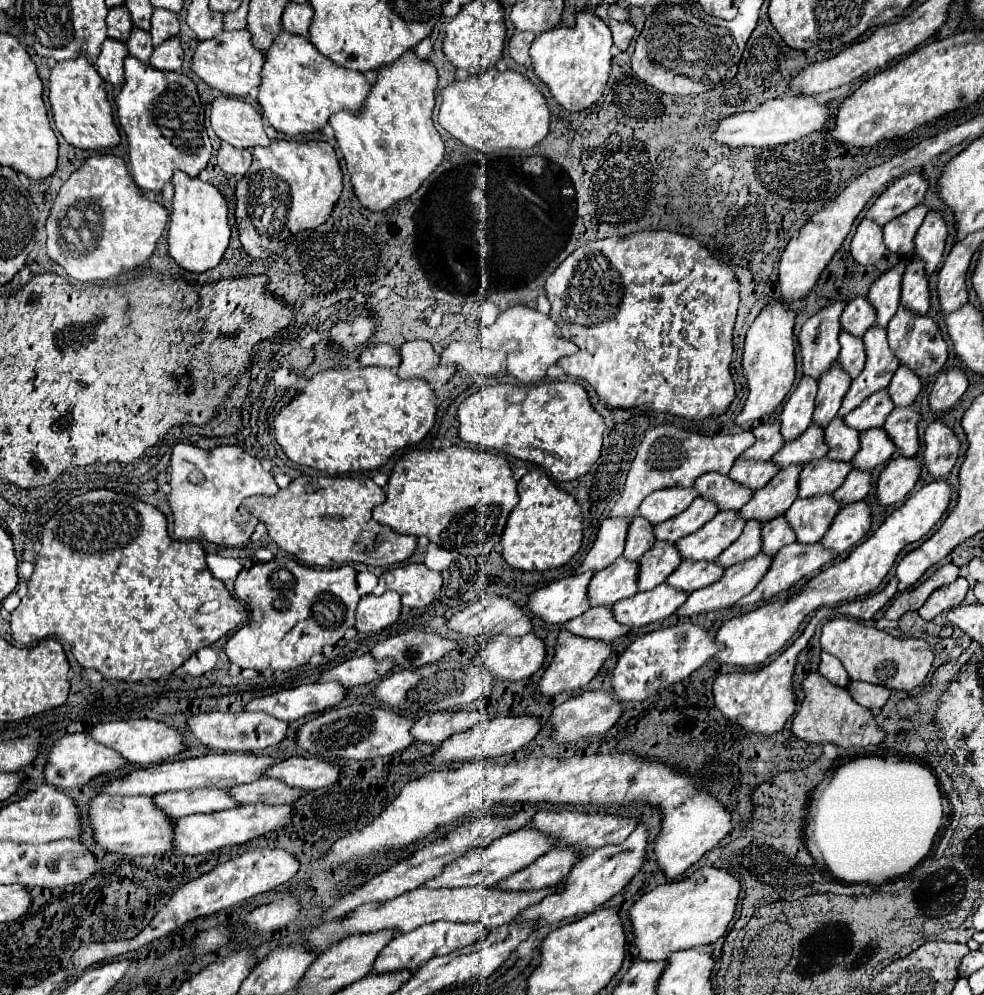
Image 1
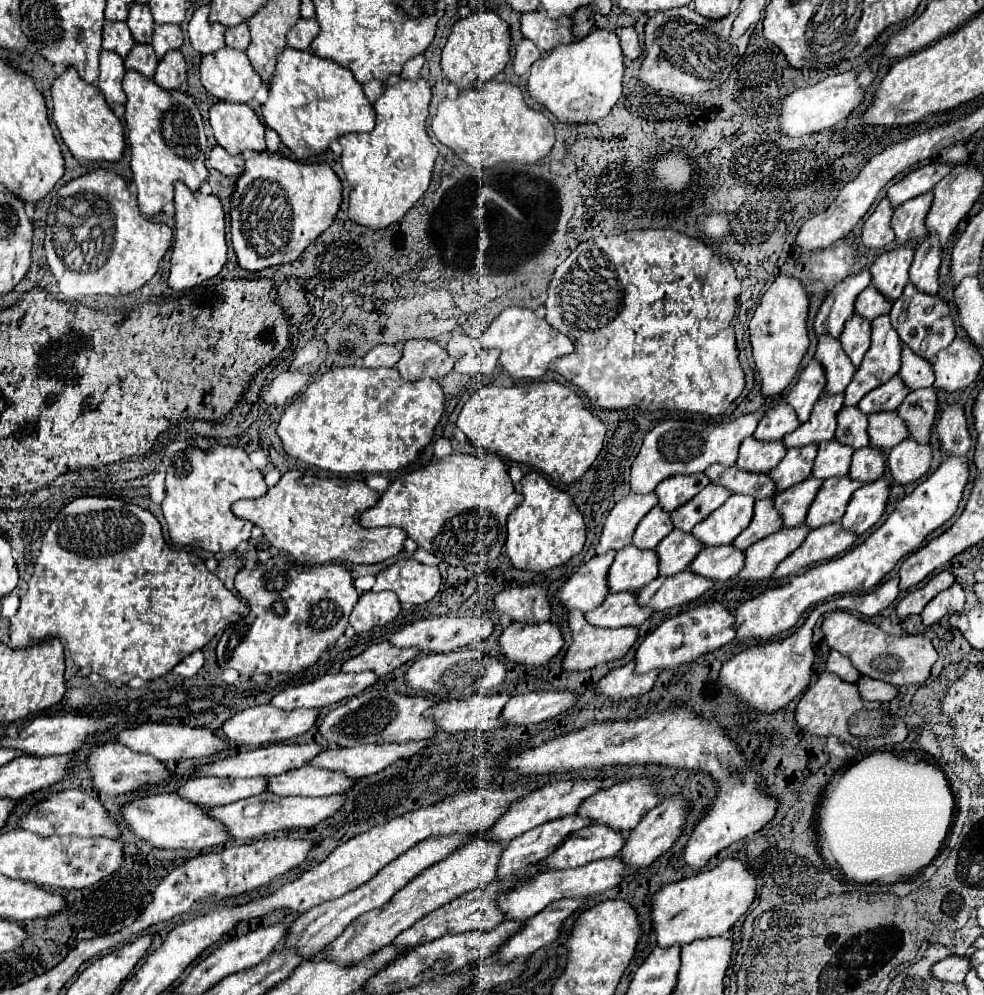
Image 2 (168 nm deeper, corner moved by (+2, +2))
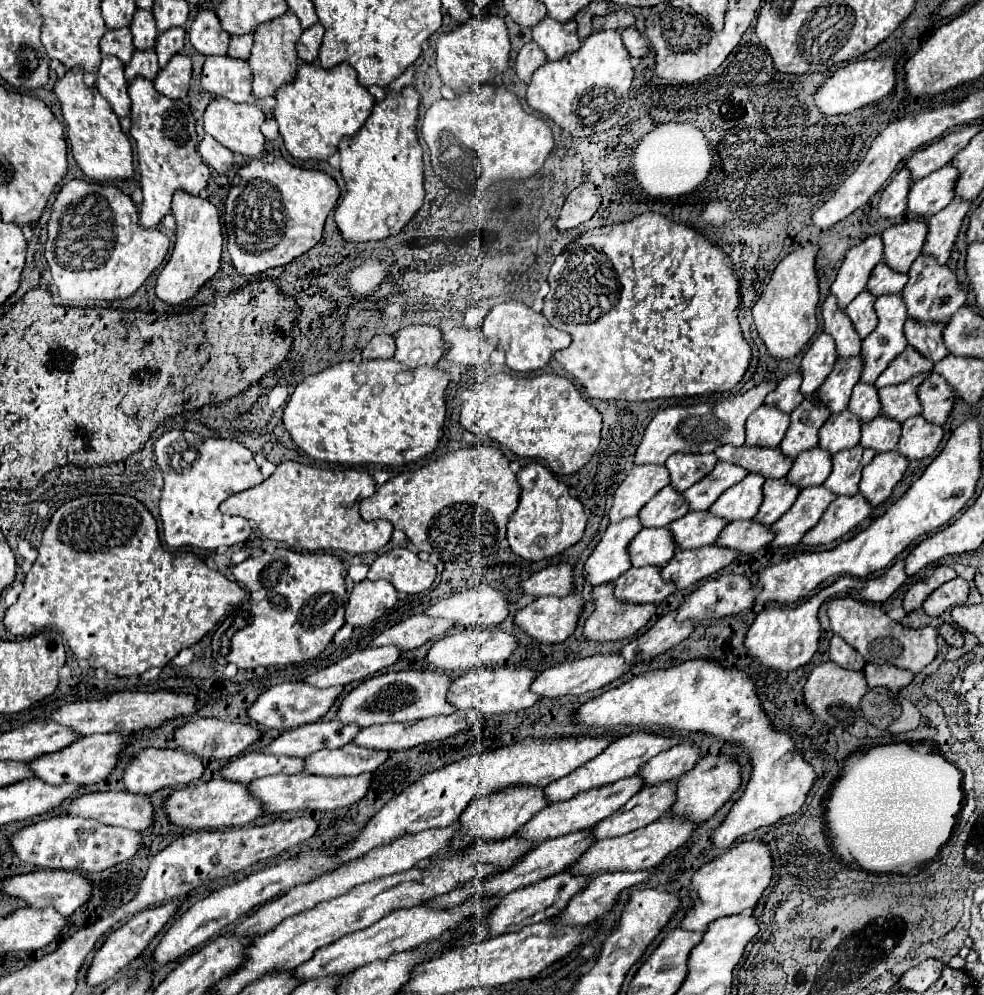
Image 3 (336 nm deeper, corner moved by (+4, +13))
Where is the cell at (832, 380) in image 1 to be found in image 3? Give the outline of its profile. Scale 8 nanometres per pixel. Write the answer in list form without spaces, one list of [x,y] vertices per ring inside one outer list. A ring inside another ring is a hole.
[[[832,296],[826,298],[822,304],[822,318],[824,318],[824,332],[830,334],[836,342],[836,356],[838,358],[854,358],[860,354],[862,340],[856,336],[852,322],[844,310],[836,308],[836,300]]]

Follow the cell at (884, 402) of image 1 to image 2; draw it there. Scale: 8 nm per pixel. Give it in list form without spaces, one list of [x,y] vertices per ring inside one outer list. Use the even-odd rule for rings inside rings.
[[[894,375],[888,383],[870,391],[870,395],[866,395],[858,403],[858,407],[860,407],[860,411],[866,411],[866,415],[872,415],[878,411],[894,411],[900,407],[900,403],[904,401],[904,397],[908,393],[910,393],[910,389],[902,383],[900,375]]]

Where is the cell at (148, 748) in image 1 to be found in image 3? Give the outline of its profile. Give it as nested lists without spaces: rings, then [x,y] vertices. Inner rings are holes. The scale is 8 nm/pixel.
[[[198,718],[190,720],[174,730],[174,742],[184,748],[190,754],[196,754],[200,758],[218,758],[218,760],[232,760],[238,754],[242,754],[250,744],[254,744],[260,738],[260,732],[256,726],[250,724],[232,724],[218,718]]]

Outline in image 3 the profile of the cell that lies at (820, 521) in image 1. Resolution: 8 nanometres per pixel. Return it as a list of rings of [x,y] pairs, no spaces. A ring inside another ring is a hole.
[[[850,448],[848,452],[838,452],[832,456],[832,472],[822,484],[836,496],[854,496],[858,492],[858,480],[862,468],[874,458],[868,448]]]

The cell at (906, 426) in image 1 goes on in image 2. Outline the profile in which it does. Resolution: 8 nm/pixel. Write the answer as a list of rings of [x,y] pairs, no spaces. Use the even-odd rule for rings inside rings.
[[[934,387],[912,391],[898,407],[898,415],[908,423],[910,437],[918,443],[928,443],[938,413],[938,397]]]

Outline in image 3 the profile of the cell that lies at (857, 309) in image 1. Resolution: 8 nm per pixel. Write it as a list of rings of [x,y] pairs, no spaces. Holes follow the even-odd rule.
[[[880,262],[872,274],[870,280],[866,284],[866,290],[872,292],[872,296],[886,296],[886,294],[896,294],[902,292],[904,284],[906,284],[908,276],[890,270],[888,266],[884,266],[884,262]]]

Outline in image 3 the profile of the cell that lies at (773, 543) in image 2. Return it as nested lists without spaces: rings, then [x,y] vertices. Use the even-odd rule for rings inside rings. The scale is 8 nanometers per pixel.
[[[824,486],[802,490],[794,506],[770,526],[774,532],[774,540],[766,548],[774,550],[798,544],[804,532],[810,530],[820,520],[820,516],[824,514],[832,500],[834,500],[832,492],[828,492]]]

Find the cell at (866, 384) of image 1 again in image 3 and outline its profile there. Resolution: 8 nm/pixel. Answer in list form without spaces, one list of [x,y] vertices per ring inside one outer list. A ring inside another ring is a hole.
[[[900,294],[876,298],[874,310],[876,310],[876,316],[878,316],[878,326],[874,328],[874,332],[870,336],[866,336],[862,340],[862,352],[860,352],[860,356],[862,356],[860,382],[864,382],[864,384],[874,384],[876,378],[888,368],[888,364],[908,346],[904,332],[902,332],[902,326],[906,322],[906,308],[904,308],[904,302],[900,300]]]

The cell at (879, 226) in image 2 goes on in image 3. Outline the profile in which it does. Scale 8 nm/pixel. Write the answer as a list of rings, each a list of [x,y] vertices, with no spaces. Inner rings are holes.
[[[902,168],[892,180],[890,184],[884,188],[882,192],[882,198],[880,198],[880,204],[878,204],[878,212],[882,218],[898,218],[904,214],[904,208],[906,208],[906,196],[908,196],[908,190],[910,190],[910,172],[906,168]]]

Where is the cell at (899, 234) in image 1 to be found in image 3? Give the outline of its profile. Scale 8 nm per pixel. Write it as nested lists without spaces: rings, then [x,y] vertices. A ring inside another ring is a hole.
[[[950,164],[932,172],[930,176],[912,184],[908,192],[906,212],[916,218],[928,218],[946,208],[954,198],[954,182],[958,178],[956,168]]]

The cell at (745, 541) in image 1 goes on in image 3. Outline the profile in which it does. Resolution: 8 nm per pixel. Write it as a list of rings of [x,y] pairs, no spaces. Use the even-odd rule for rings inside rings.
[[[784,478],[766,480],[762,490],[764,490],[764,500],[758,514],[754,516],[754,522],[766,524],[766,526],[776,522],[782,514],[786,514],[792,508],[796,496],[800,494],[800,490],[792,488],[792,484],[788,484]]]

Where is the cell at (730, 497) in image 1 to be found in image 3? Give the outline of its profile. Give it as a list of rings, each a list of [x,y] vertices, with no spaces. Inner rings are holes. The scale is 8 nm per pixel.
[[[720,446],[714,450],[720,462],[738,464],[750,474],[758,474],[762,478],[780,480],[788,474],[792,460],[784,460],[780,456],[780,448],[748,448],[748,446]]]

